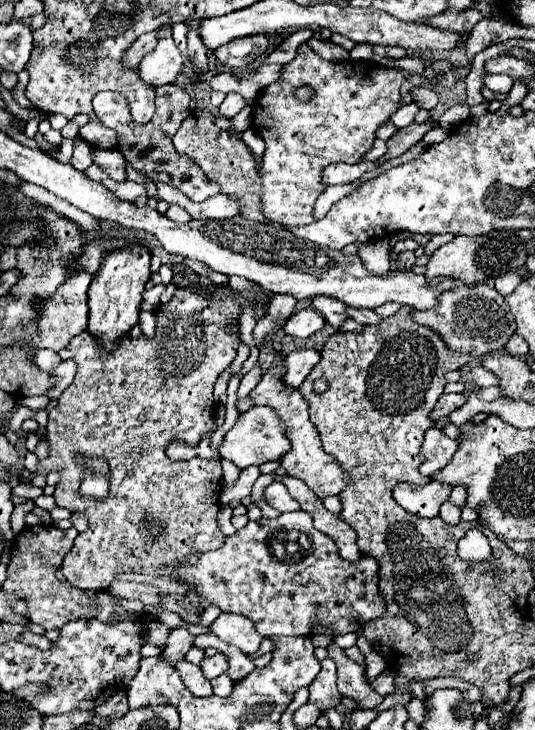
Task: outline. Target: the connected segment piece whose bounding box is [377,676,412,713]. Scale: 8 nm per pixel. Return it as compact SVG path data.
M395 676L394 683L396 685L396 691L394 694L385 696L383 703L377 707L377 713L383 711L383 709L390 709L395 705L407 705L411 700L412 694L408 689L408 679L401 676Z

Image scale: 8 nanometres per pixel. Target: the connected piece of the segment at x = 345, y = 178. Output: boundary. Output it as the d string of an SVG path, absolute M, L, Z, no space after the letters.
M361 161L357 165L345 165L345 163L337 163L331 165L329 169L325 169L323 179L327 185L341 185L341 183L353 183L359 177L363 177L369 171L375 171L381 165L381 161Z

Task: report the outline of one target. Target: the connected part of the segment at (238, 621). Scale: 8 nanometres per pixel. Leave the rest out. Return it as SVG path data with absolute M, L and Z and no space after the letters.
M221 613L211 625L211 633L221 637L225 643L239 647L245 655L253 655L263 641L253 623L247 617L235 613Z

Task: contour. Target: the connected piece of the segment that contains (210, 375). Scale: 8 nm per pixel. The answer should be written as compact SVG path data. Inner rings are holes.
M179 287L173 299L159 307L155 339L123 337L119 347L109 355L99 351L99 345L91 335L87 335L87 331L71 339L67 345L67 349L73 353L73 361L77 363L77 375L59 397L57 407L49 411L47 439L51 451L43 461L39 461L37 473L47 475L49 471L59 471L61 479L55 485L53 495L57 505L69 509L71 513L83 513L89 521L89 529L75 539L63 565L65 577L73 587L105 591L117 579L117 575L127 571L155 577L177 577L171 563L183 563L189 555L207 553L211 549L219 549L225 543L227 537L221 533L217 523L221 463L201 457L193 457L191 461L169 461L165 447L173 439L183 439L195 447L203 433L209 433L217 427L213 419L213 385L219 373L229 367L237 355L237 339L233 341L231 333L239 325L241 307L235 301L235 295L247 299L255 311L255 319L265 315L267 303L255 301L253 293L239 293L217 287L217 291L211 295L203 295L195 289ZM77 455L107 461L109 497L103 501L105 507L89 507L97 503L81 501L79 483L87 475L87 469L77 461Z

